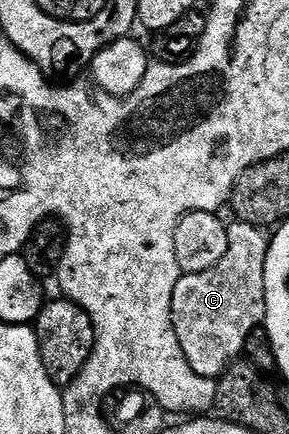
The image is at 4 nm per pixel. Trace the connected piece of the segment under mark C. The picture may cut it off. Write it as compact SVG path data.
M234 221L234 224L231 222L226 232L228 253L224 253L224 257L220 257L212 269L204 269L204 273L183 274L172 297L172 319L176 337L180 337L180 349L184 349L188 365L192 365L200 377L213 380L225 375L230 364L245 352L248 337L255 329L263 326L266 318L264 265L268 246L267 232L261 227L253 227L241 221Z

